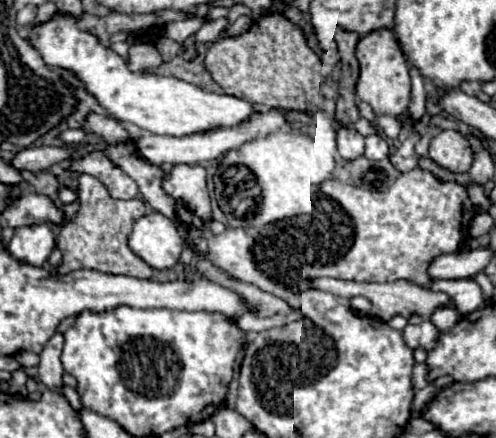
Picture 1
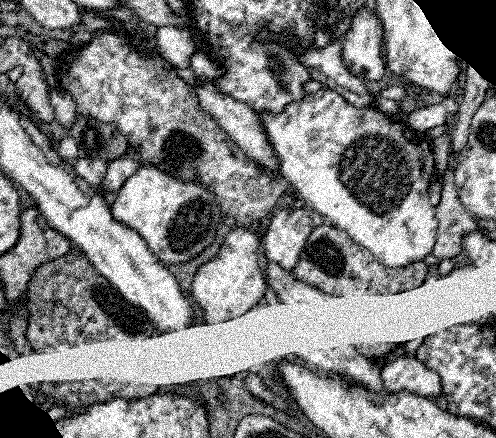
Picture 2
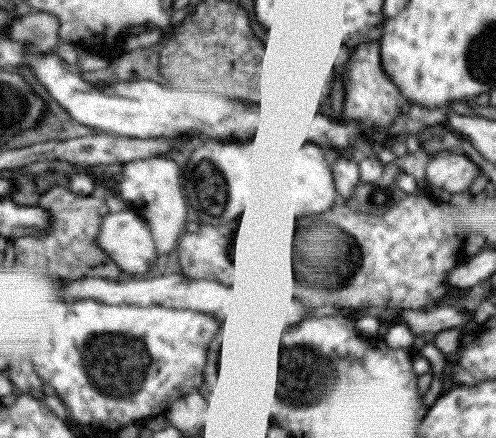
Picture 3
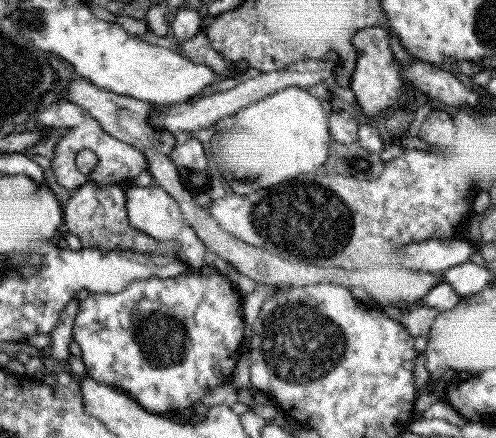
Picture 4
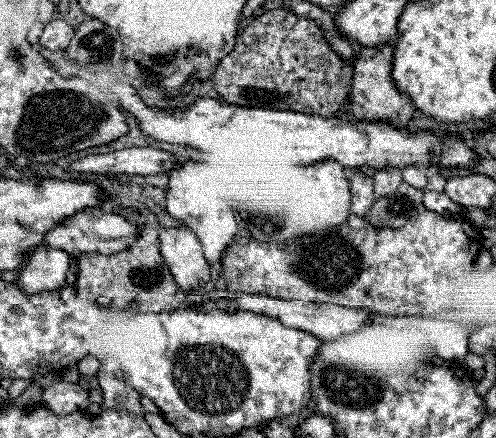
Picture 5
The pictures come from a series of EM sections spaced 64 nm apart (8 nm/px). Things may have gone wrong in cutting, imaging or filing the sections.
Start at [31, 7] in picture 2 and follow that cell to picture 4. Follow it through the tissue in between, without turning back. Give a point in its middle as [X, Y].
[425, 257]

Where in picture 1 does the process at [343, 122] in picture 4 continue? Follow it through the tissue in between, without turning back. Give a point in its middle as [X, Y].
[350, 143]

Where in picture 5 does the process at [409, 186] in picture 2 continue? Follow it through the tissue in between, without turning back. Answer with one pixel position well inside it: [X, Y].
[214, 374]

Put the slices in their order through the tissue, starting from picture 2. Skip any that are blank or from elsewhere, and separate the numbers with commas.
2, 5, 3, 1, 4

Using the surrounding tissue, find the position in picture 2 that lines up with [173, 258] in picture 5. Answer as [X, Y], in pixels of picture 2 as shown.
[293, 253]

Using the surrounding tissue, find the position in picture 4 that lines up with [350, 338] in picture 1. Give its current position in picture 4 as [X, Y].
[356, 329]

